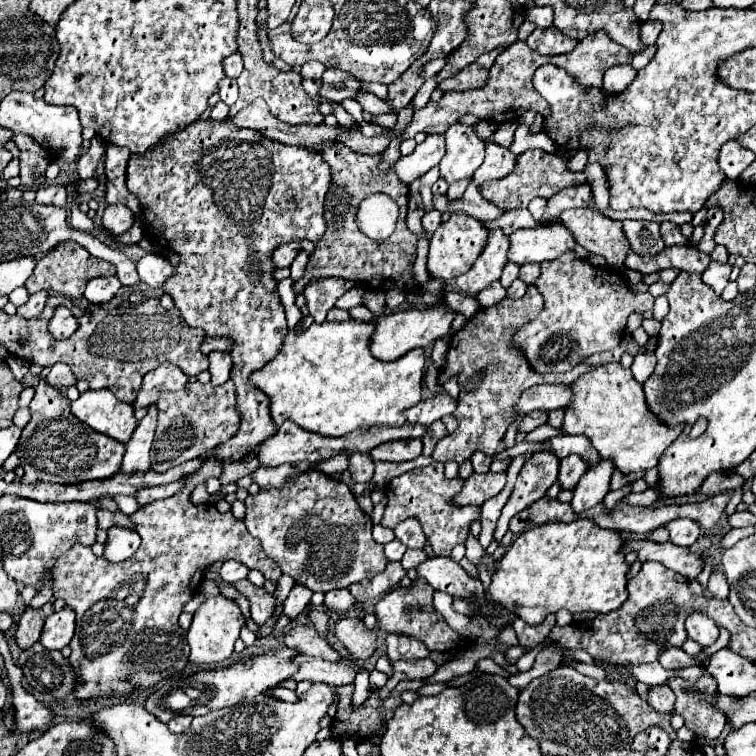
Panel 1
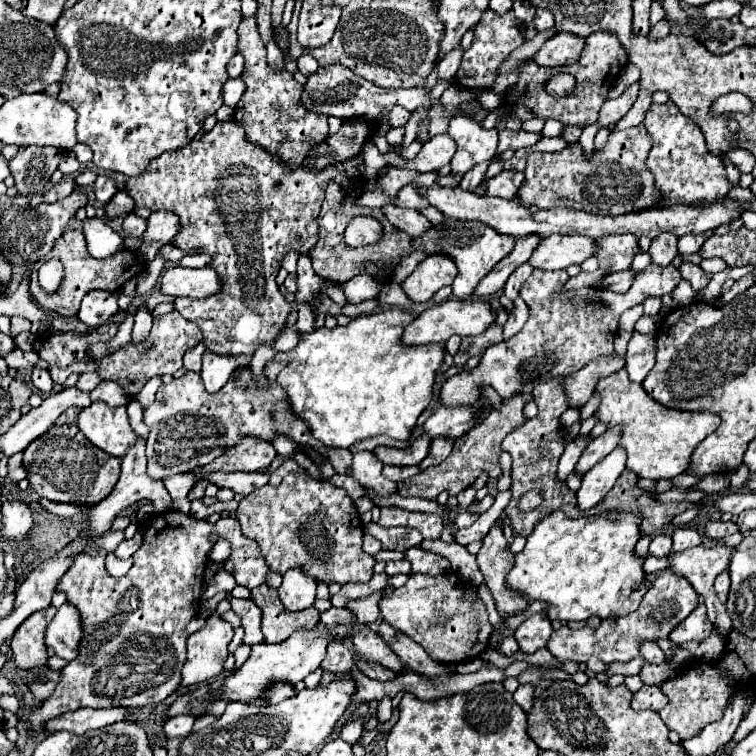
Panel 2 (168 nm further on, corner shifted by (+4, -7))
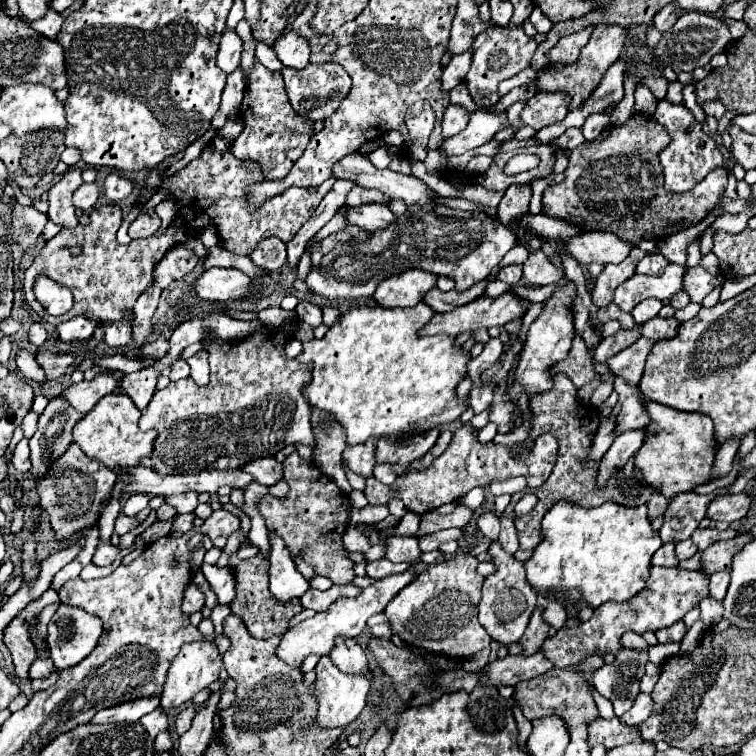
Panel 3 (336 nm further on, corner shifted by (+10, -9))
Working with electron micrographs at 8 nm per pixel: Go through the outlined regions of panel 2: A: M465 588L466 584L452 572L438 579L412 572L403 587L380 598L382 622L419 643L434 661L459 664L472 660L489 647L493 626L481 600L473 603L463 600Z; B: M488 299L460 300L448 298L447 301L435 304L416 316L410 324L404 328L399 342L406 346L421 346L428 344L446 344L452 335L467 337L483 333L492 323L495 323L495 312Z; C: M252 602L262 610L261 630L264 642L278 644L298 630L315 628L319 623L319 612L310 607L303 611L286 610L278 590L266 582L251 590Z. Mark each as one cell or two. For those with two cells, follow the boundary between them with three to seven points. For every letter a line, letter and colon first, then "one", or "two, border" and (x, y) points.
A: one
B: one
C: one

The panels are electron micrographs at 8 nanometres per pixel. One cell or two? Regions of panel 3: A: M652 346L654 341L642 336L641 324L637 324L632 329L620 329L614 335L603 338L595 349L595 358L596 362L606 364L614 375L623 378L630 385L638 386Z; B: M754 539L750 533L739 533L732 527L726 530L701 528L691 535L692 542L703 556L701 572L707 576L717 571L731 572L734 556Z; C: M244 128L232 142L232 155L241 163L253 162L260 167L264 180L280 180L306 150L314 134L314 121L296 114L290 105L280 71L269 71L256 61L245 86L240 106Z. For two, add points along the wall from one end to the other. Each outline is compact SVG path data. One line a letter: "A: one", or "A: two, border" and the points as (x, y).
A: two, border (641, 335), (632, 344), (609, 356), (604, 361), (605, 363)
B: two, border (739, 533), (729, 539), (717, 540), (701, 552)
C: one

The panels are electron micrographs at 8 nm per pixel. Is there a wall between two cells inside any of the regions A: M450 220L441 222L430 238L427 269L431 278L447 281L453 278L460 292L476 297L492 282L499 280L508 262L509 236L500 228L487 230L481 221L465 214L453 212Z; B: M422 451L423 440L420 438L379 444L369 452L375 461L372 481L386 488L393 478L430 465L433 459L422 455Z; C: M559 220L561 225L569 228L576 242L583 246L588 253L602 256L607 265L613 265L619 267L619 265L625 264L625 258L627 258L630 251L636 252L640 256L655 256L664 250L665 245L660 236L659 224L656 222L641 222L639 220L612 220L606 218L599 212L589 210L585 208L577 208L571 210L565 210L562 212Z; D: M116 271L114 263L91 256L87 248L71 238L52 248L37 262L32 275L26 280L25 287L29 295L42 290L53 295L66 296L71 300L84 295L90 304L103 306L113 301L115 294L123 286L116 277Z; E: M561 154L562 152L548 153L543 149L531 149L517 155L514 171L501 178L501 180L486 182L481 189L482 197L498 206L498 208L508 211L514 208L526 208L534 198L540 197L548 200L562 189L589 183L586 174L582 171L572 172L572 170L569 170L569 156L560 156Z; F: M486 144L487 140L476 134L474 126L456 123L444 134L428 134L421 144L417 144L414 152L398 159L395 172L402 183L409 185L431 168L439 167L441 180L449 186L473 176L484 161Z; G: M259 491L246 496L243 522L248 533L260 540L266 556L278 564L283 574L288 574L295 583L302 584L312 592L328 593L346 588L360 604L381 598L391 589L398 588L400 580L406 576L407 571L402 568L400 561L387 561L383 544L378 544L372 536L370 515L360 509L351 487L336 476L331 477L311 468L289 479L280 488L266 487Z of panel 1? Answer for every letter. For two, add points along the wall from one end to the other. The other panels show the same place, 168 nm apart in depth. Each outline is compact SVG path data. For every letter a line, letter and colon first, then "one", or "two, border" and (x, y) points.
A: two, border (488, 230), (481, 252), (466, 271), (454, 278)
B: two, border (421, 455), (414, 459), (399, 462), (375, 461)
C: two, border (621, 222), (623, 234), (631, 250)
D: two, border (115, 275), (93, 277), (85, 285), (84, 294)
E: one
F: two, border (444, 134), (445, 151), (439, 166)
G: two, border (387, 561), (381, 571), (360, 581), (355, 581), (347, 589)

